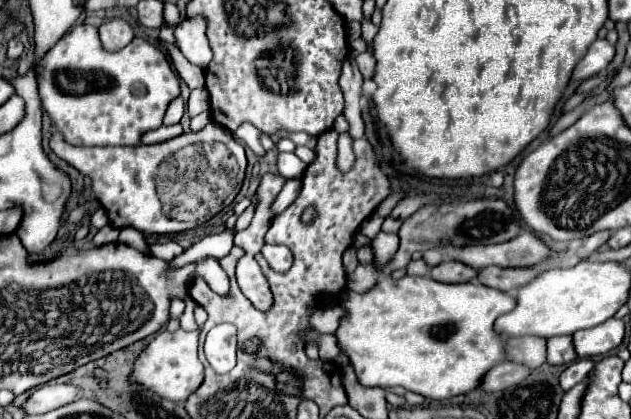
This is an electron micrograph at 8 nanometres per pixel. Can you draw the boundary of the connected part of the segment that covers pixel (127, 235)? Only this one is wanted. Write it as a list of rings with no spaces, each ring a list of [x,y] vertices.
[[[122,228],[120,236],[118,236],[118,242],[124,242],[124,244],[134,246],[134,248],[138,248],[138,250],[148,254],[148,246],[144,242],[144,236],[138,230],[134,230],[134,228]]]

